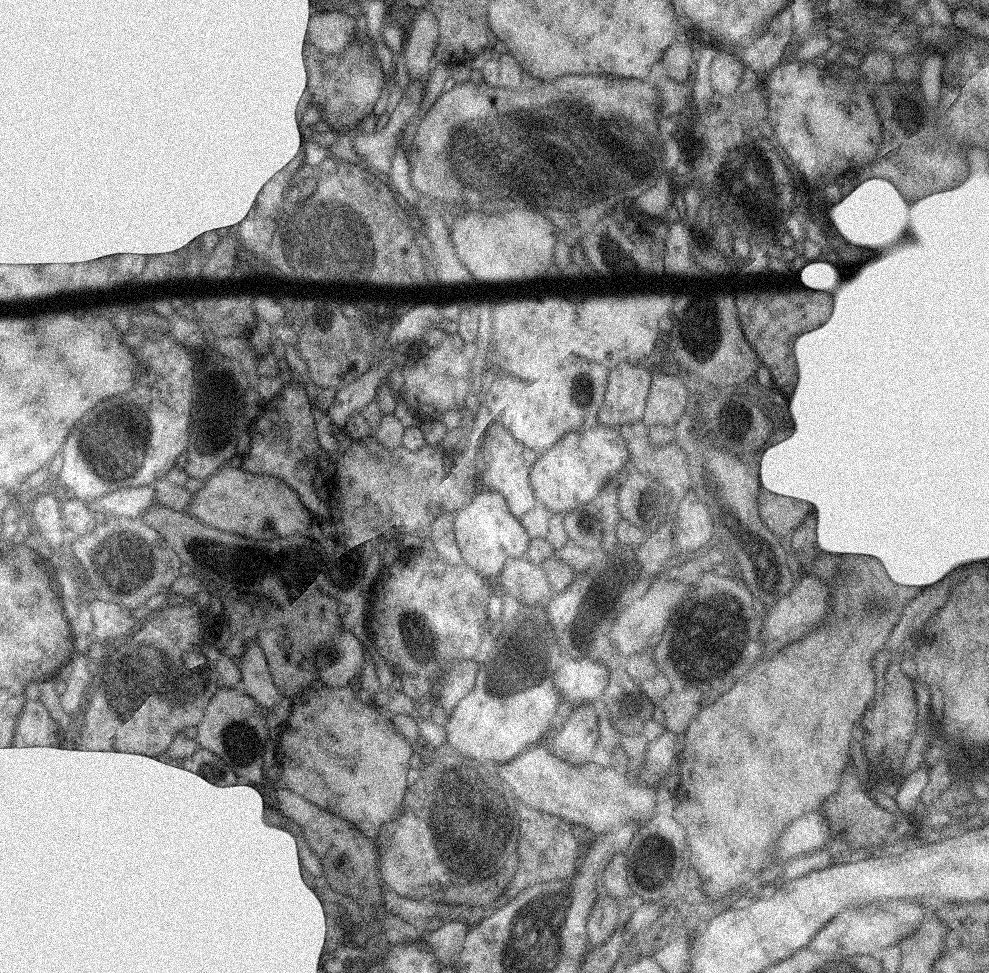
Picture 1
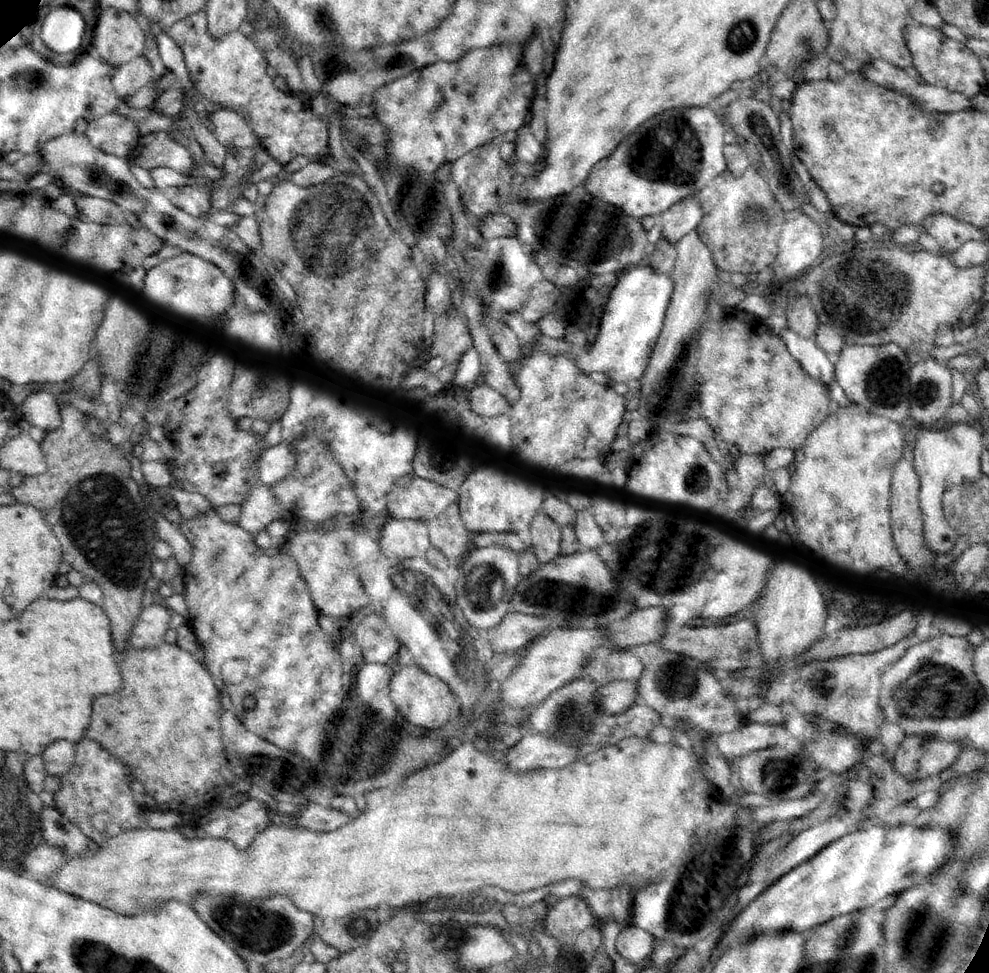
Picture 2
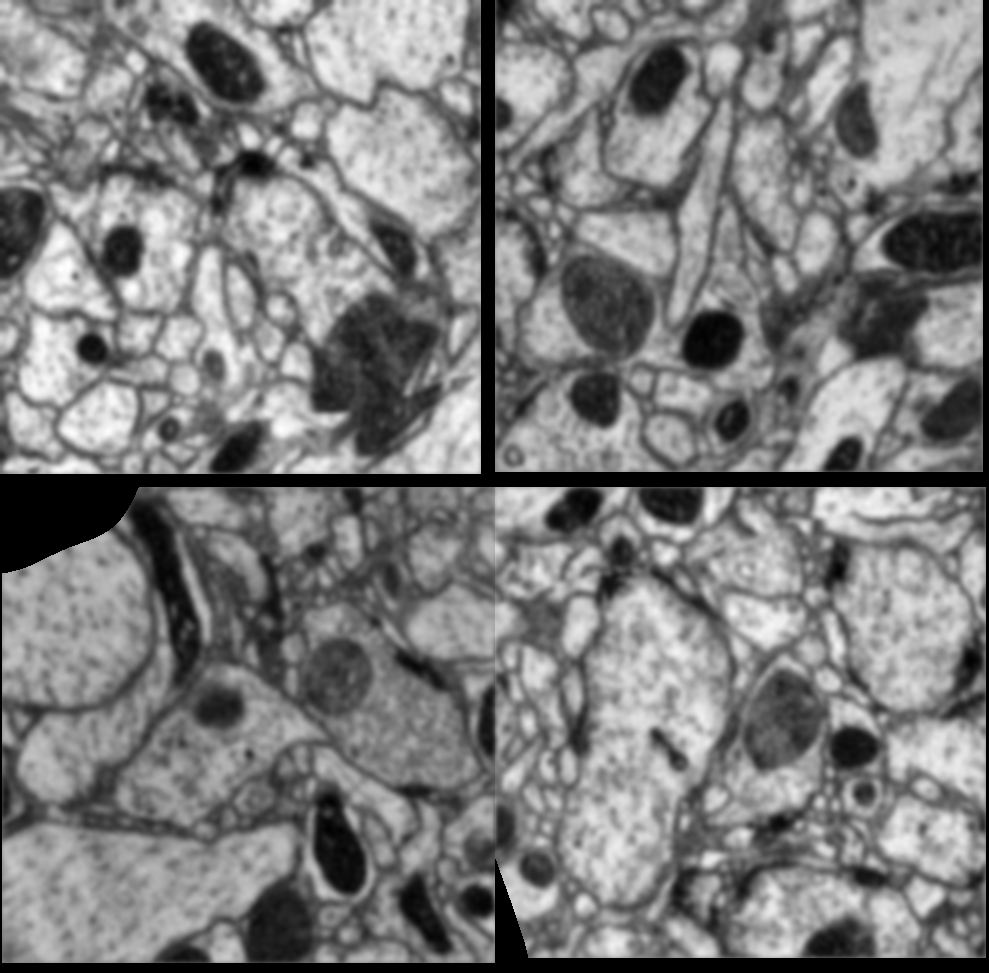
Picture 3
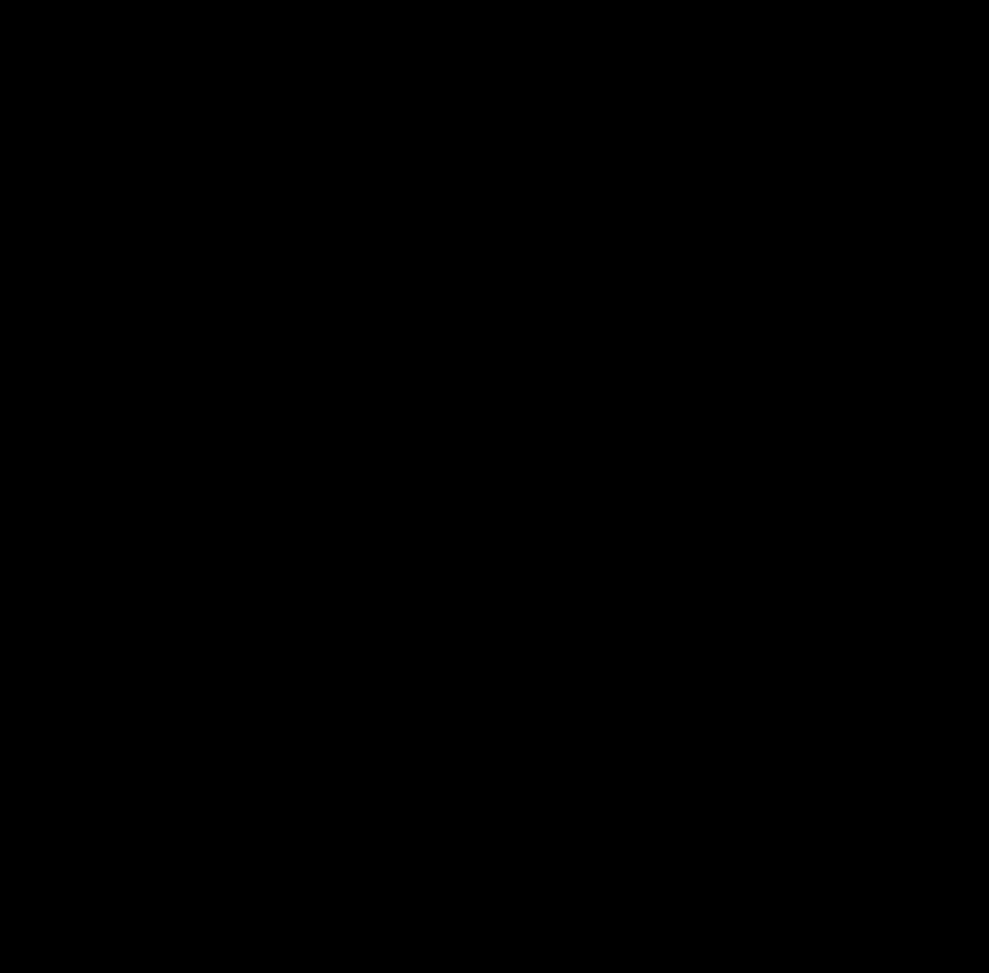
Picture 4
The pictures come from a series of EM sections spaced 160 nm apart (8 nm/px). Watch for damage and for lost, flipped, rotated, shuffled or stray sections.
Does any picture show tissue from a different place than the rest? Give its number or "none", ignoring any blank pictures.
none

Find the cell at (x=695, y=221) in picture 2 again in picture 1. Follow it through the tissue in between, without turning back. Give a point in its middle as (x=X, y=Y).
(x=129, y=503)

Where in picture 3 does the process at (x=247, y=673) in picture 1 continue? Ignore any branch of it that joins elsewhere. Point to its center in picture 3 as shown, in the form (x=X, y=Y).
(x=832, y=628)

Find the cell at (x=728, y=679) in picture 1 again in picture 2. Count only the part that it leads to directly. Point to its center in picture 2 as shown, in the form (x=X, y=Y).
(x=573, y=716)

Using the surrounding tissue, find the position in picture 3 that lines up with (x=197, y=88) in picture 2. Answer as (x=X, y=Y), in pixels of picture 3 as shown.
(x=259, y=513)

